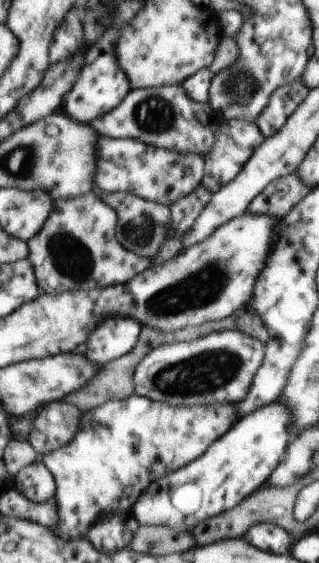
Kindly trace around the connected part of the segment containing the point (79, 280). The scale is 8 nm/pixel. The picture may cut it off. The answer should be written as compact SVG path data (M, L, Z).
M95 191L77 198L57 200L55 210L45 228L29 243L30 259L36 268L41 291L57 295L70 290L95 290L120 286L132 282L152 268L153 258L128 251L117 240L116 230L119 221L116 209L108 205Z

